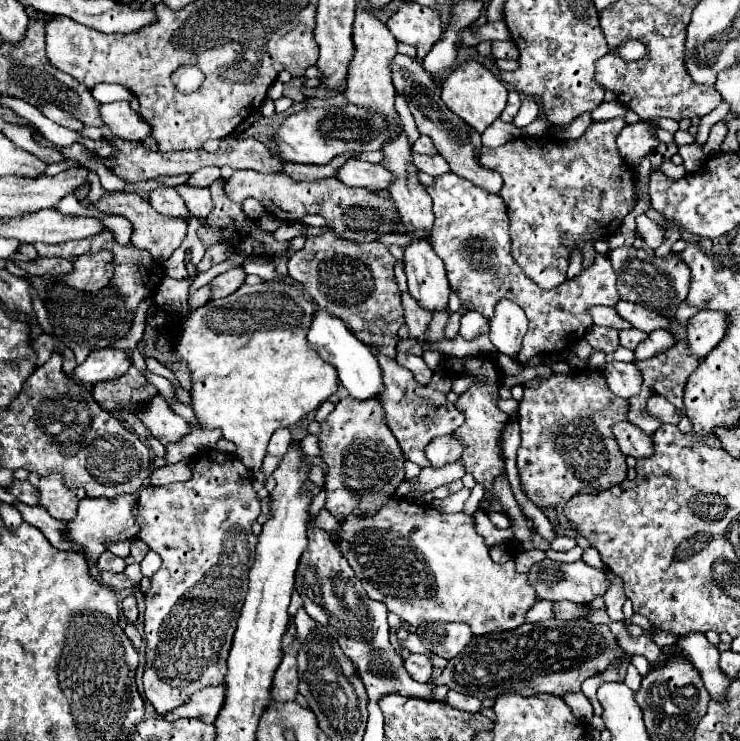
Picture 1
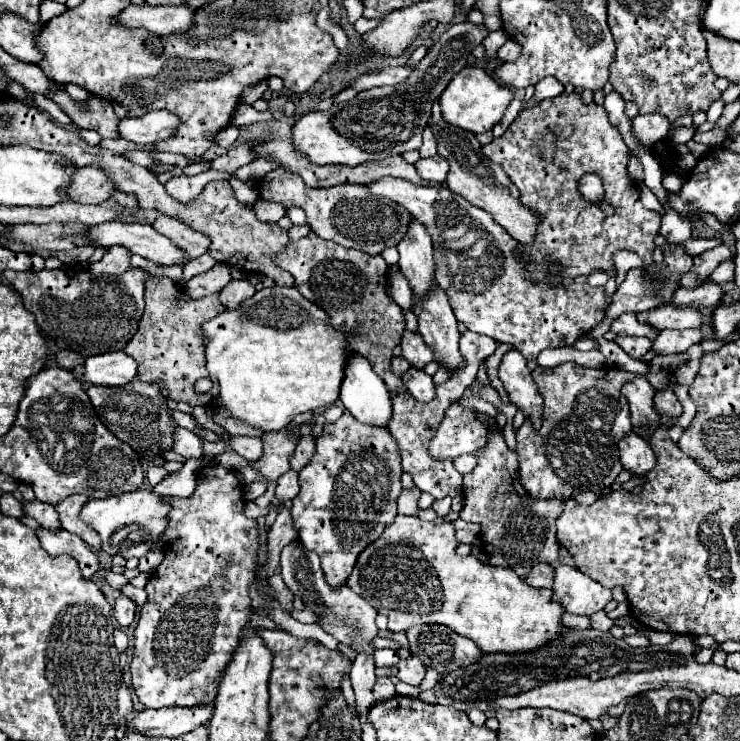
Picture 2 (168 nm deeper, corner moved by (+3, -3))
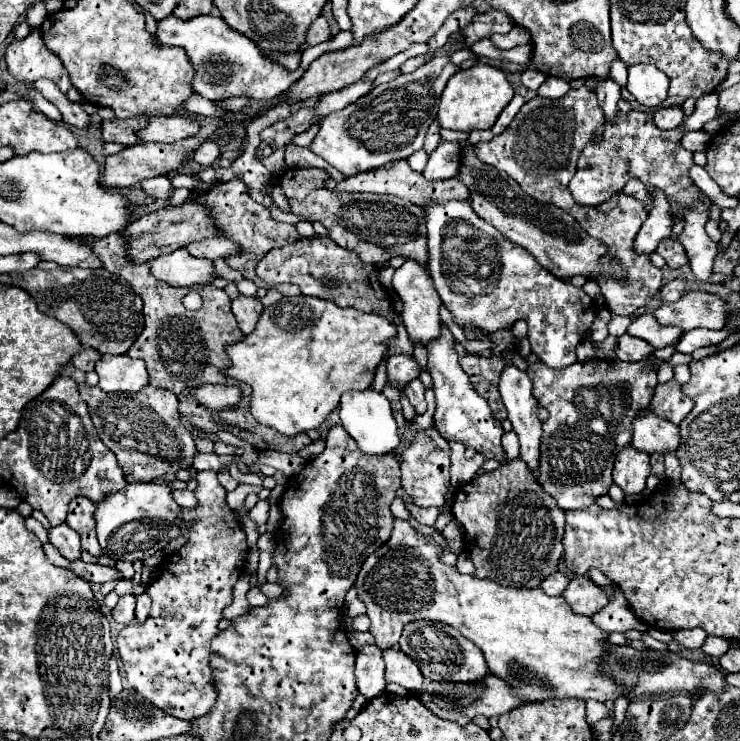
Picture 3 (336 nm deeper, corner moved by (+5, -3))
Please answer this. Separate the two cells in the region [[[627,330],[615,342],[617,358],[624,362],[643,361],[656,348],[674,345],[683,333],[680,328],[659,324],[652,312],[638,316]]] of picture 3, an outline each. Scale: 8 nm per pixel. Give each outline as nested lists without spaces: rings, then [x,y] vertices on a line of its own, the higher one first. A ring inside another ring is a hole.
[[[652,312],[638,316],[627,330],[627,334],[650,343],[654,349],[674,345],[683,333],[680,328],[659,324]]]
[[[622,334],[615,342],[617,358],[624,362],[643,361],[647,356],[651,357],[654,347],[650,343],[630,334]]]

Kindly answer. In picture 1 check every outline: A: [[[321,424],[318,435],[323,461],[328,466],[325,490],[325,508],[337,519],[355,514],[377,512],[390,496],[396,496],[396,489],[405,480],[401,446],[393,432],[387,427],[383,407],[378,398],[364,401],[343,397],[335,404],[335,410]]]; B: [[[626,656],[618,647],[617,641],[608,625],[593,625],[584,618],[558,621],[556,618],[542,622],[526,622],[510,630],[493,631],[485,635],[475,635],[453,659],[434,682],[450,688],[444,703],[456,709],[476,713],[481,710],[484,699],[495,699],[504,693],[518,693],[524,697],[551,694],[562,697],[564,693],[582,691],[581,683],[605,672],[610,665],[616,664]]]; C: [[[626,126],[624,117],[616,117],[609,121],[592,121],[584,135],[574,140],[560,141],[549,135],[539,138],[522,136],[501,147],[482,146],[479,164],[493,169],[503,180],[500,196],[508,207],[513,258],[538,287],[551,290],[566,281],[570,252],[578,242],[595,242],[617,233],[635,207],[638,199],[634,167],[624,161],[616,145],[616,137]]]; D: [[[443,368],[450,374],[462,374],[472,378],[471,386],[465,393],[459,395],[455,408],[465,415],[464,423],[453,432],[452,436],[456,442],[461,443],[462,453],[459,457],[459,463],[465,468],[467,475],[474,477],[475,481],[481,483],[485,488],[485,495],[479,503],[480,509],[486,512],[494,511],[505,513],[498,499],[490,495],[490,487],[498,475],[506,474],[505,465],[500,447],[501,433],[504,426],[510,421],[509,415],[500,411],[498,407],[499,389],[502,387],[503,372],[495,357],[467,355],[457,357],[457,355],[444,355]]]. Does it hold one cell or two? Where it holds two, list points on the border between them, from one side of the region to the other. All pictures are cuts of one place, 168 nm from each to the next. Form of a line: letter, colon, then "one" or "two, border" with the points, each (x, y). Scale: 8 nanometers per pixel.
A: one
B: two, border (450, 690), (453, 689), (464, 694), (472, 694), (480, 701)
C: one
D: one

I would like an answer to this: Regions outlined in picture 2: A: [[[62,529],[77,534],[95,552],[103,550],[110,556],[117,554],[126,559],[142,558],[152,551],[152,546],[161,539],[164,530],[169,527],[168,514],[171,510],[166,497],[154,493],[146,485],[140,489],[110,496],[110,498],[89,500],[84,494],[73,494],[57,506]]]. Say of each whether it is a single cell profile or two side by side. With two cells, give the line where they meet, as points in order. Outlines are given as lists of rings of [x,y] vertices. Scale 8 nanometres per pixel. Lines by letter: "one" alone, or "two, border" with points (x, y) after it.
A: two, border (89, 501), (81, 508), (79, 515), (99, 536), (101, 549)

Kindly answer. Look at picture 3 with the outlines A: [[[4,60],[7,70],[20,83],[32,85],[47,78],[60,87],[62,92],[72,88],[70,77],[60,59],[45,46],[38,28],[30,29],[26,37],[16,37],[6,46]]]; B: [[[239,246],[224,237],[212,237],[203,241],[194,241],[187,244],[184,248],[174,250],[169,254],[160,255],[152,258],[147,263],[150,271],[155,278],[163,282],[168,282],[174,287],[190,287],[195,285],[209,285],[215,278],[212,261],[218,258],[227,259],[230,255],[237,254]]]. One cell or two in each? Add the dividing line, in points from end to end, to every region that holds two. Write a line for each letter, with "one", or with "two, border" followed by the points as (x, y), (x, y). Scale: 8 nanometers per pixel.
A: one
B: two, border (186, 247), (196, 257), (207, 258), (211, 261)

